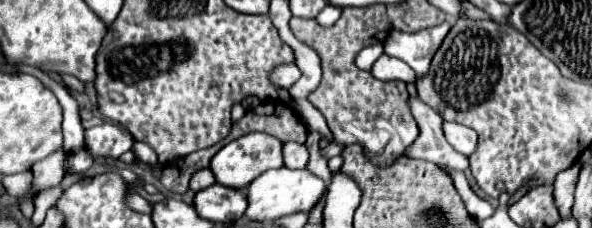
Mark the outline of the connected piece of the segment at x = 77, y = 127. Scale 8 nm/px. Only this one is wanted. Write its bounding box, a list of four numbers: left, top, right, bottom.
[17,65,84,153]

